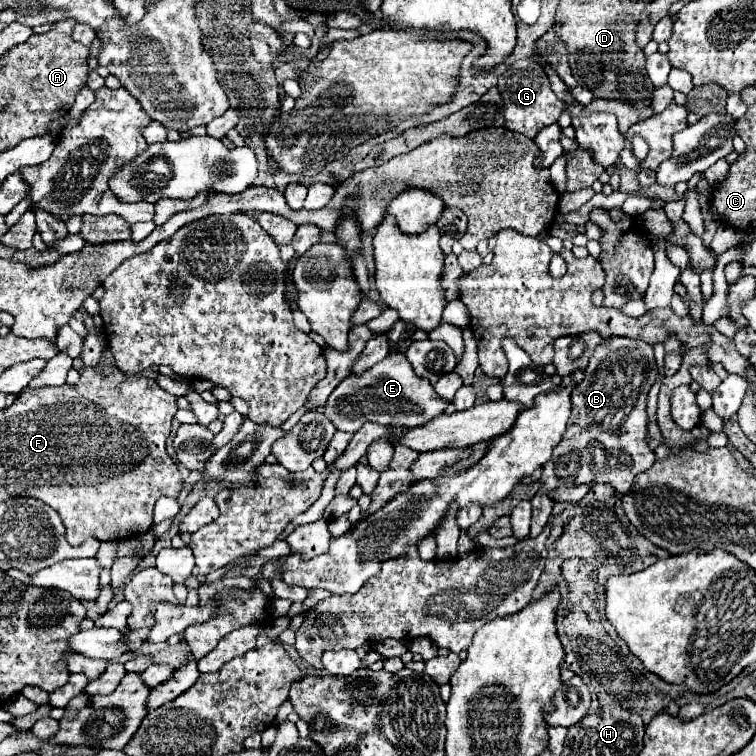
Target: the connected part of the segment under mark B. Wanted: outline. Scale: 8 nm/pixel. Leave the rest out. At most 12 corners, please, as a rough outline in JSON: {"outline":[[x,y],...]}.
{"outline":[[607,337],[573,389],[569,429],[533,495],[529,537],[553,489],[629,491],[653,467],[651,345]]}

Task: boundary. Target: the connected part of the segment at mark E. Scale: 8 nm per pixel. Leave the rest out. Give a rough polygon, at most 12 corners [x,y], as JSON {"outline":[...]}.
{"outline":[[405,353],[345,377],[325,403],[339,431],[417,427],[447,403]]}

